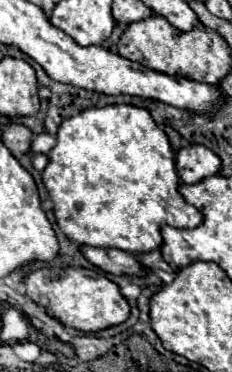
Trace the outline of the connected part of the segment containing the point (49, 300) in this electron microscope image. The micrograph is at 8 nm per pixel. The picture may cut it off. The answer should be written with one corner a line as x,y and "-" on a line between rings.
44,267
28,273
24,279
24,287
26,287
26,295
32,301
44,305
46,309
52,309
52,315
60,319
66,327
74,327
84,333
96,333
100,329
124,323
130,315
130,307
122,297
118,285
112,283
106,275
96,273
92,269

